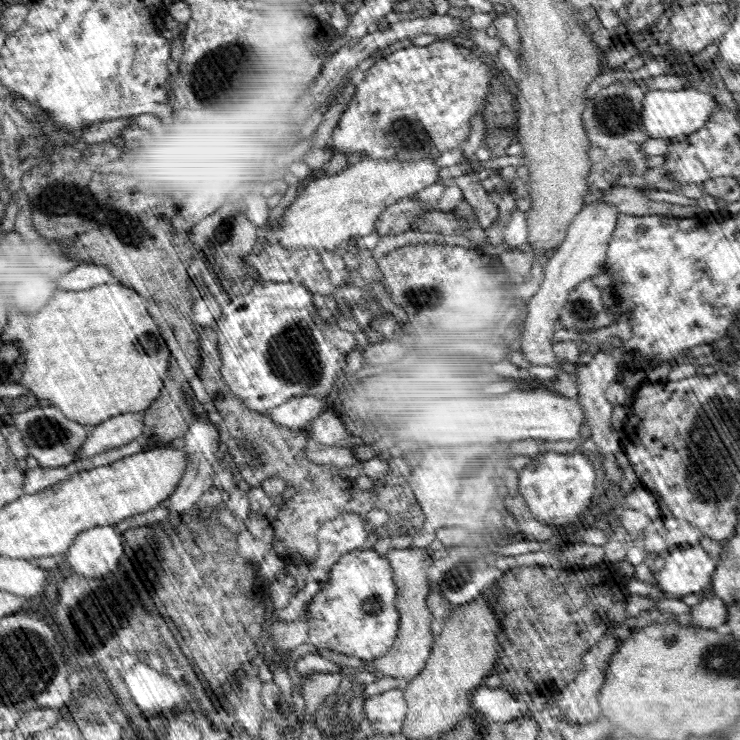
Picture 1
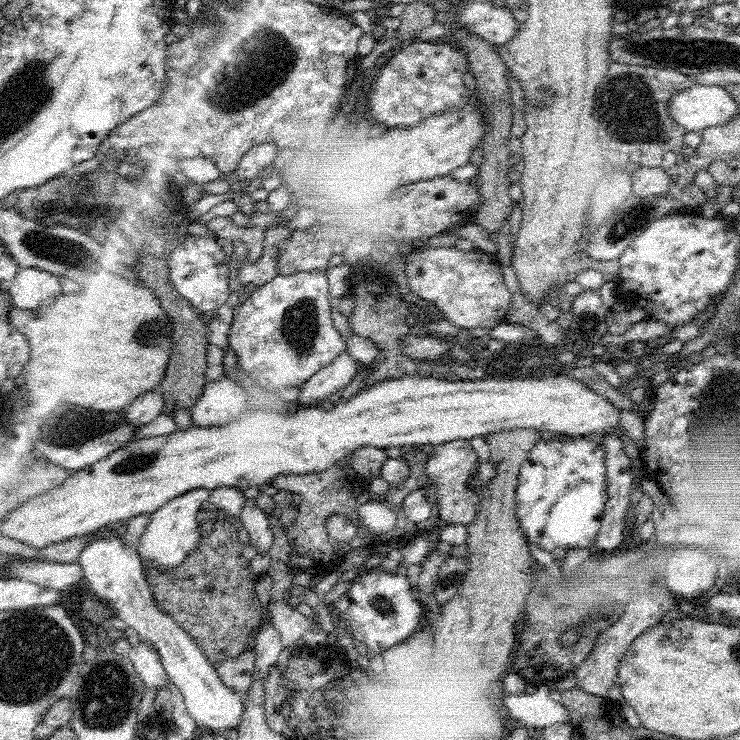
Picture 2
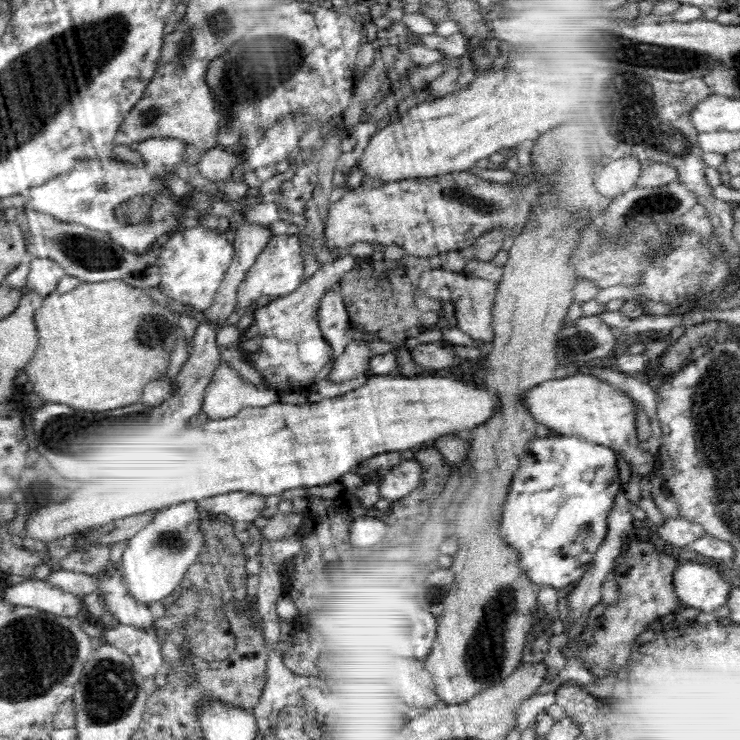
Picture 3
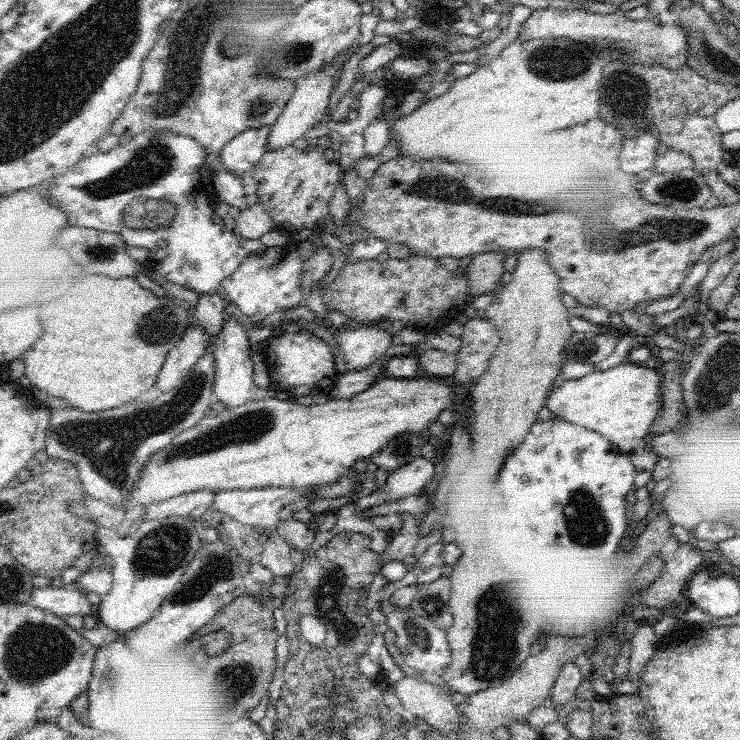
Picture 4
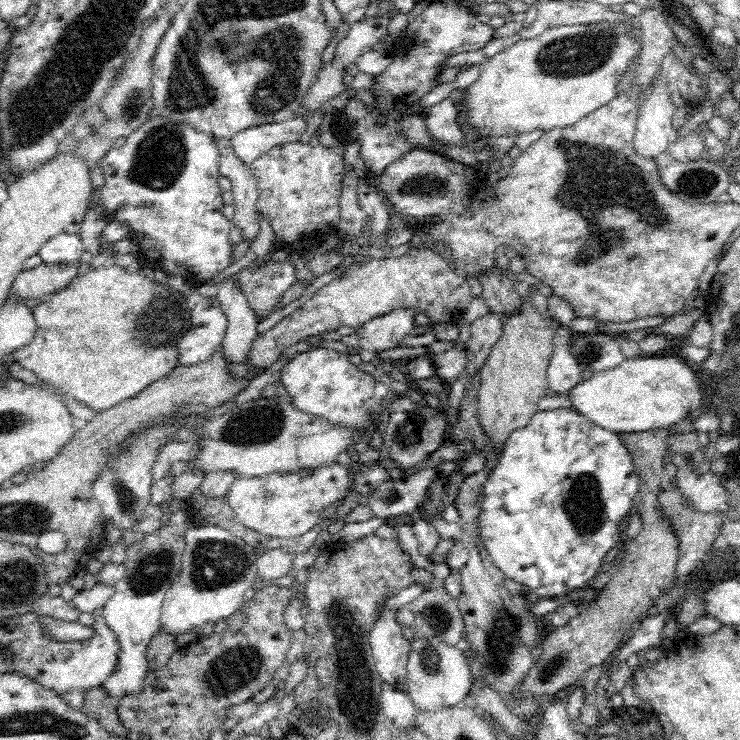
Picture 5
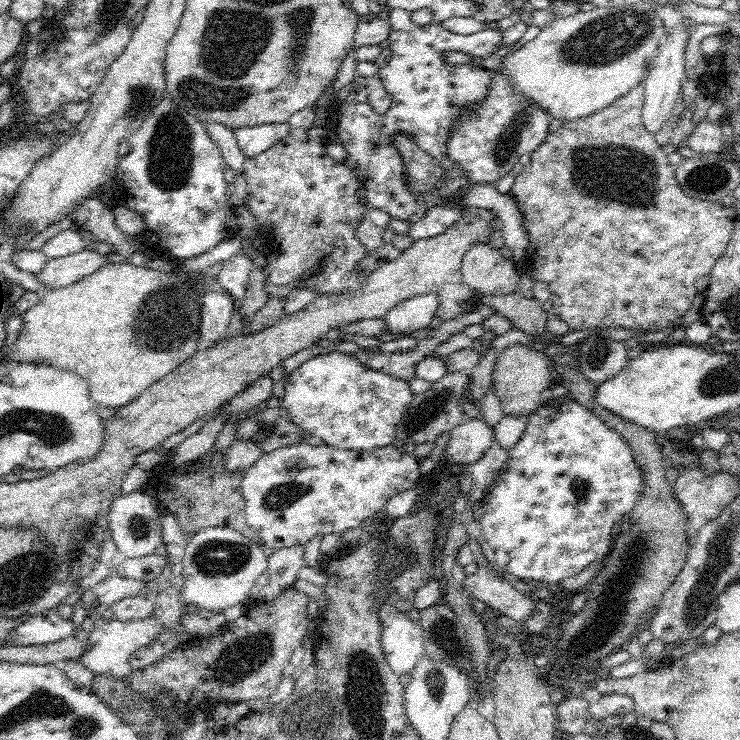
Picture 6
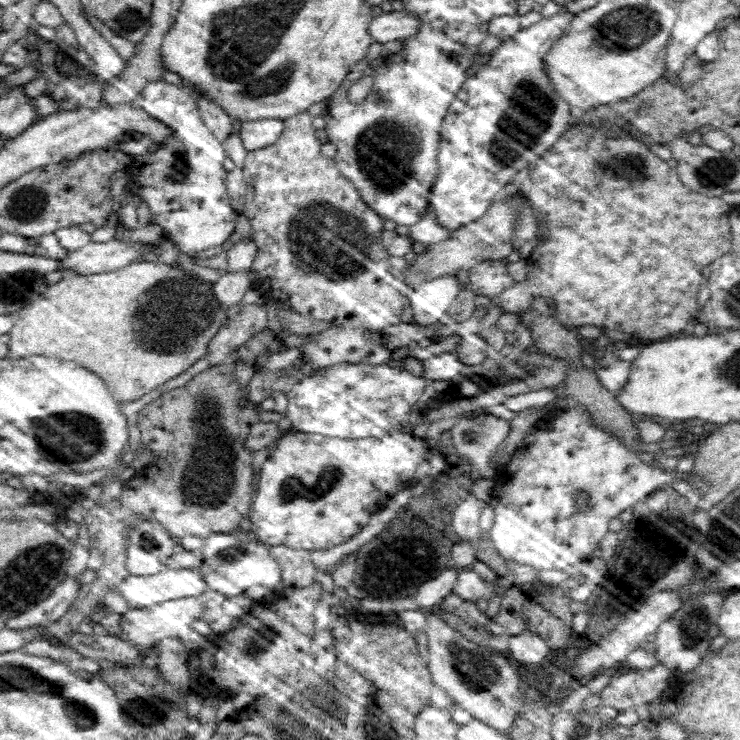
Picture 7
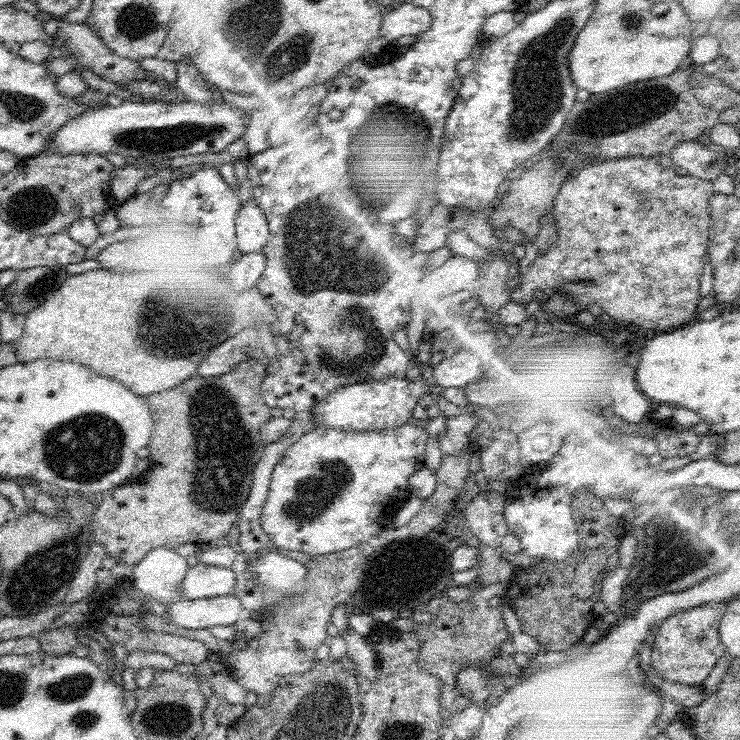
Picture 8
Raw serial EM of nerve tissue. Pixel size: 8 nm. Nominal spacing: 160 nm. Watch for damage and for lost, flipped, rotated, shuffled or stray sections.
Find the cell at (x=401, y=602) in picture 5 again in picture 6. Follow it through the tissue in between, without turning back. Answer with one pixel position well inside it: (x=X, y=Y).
(x=402, y=643)

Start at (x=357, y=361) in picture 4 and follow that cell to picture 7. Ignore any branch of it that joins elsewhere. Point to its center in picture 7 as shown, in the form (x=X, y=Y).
(x=429, y=302)

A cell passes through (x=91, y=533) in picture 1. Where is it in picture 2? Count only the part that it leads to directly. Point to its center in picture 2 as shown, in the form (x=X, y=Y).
(x=113, y=571)

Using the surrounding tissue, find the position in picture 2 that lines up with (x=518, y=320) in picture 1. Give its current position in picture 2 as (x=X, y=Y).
(x=521, y=315)

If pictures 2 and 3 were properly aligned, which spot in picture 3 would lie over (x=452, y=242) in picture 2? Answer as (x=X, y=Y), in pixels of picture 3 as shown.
(x=449, y=247)

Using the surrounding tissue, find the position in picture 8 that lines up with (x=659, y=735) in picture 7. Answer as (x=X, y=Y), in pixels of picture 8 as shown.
(x=663, y=739)

